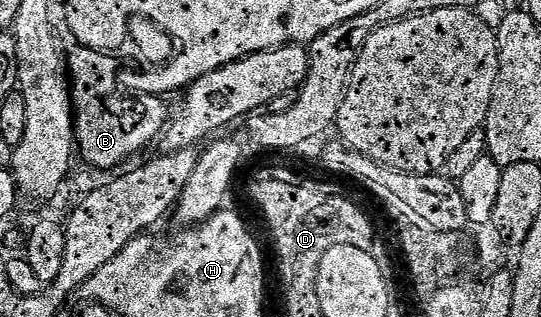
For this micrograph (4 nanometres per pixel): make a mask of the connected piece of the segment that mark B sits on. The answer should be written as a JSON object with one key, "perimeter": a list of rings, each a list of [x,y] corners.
{"perimeter":[[[75,48],[75,51],[65,58],[65,70],[73,79],[73,117],[75,120],[75,145],[77,147],[78,157],[84,158],[91,166],[96,166],[99,170],[111,170],[114,166],[119,166],[122,162],[130,160],[134,154],[139,154],[163,129],[167,126],[167,117],[170,116],[171,110],[166,106],[162,97],[153,94],[144,94],[134,104],[132,104],[124,115],[119,118],[112,118],[111,111],[101,110],[101,104],[111,104],[109,100],[109,92],[121,92],[121,90],[107,90],[107,86],[103,86],[101,82],[105,80],[121,80],[121,70],[114,62],[110,53],[102,50],[89,50],[86,48]]]}

